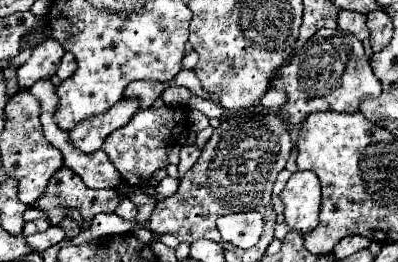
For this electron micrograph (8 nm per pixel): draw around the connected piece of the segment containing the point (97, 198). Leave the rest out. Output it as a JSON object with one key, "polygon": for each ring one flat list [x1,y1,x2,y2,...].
{"polygon":[[67,166,57,170,47,186,43,198,39,198,33,208,47,212,47,220,53,224,53,212,63,212,75,208,81,212,83,222,91,222,95,214,113,214,121,196,115,190,91,190,83,186,83,180,71,172]]}

